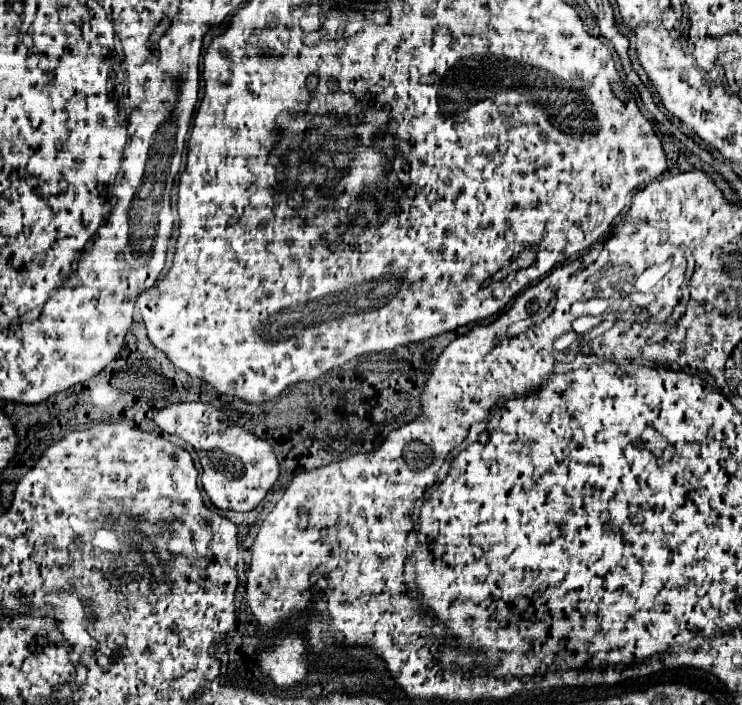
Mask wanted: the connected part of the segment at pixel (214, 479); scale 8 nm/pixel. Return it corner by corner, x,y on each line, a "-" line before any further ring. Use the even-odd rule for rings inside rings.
202,402
170,404
156,414
154,422
160,430
182,438
198,450
202,464
202,486
212,504
222,510
248,512
256,508
278,480
280,468
270,444
236,424
226,424
214,406

